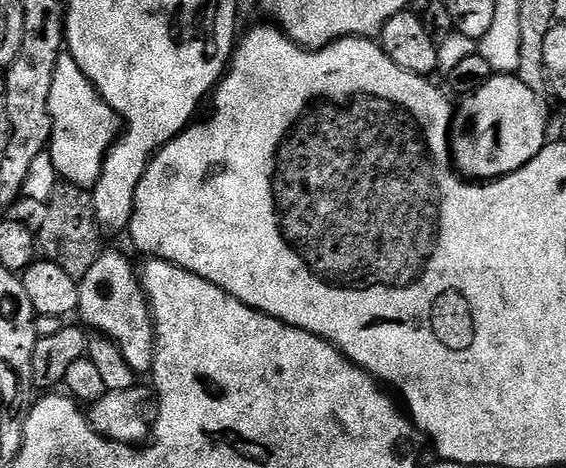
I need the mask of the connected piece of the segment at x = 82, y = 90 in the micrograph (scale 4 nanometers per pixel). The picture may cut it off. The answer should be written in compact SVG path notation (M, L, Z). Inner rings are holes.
M69 52L59 54L56 72L52 75L52 92L48 95L52 116L49 154L55 172L63 182L70 182L89 191L102 171L106 153L120 134L120 119L102 99L100 92L84 76L80 64Z

